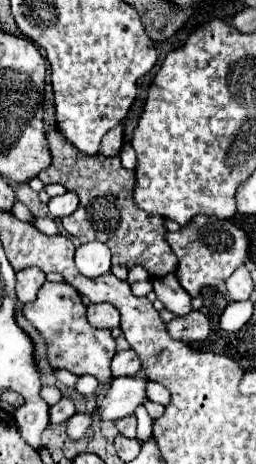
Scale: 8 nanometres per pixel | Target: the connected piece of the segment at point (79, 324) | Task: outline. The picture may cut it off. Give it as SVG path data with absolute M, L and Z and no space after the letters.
M44 282L34 302L22 306L24 318L42 334L46 342L48 364L54 370L70 370L72 374L92 374L100 384L110 380L110 360L116 352L116 342L110 330L94 330L86 320L86 308L80 294L66 282Z

